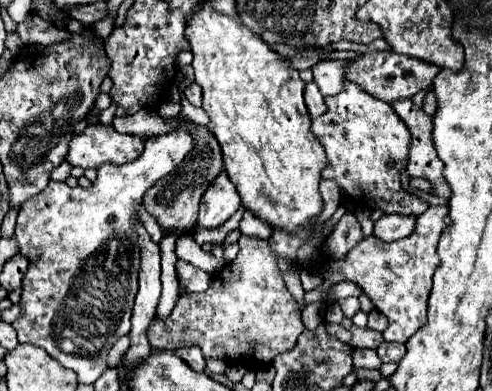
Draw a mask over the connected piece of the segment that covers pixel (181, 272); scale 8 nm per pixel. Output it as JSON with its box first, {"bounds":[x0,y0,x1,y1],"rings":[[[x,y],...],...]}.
{"bounds":[176,260,212,292],"rings":[[[178,260],[176,274],[188,292],[206,292],[210,288],[210,282],[212,282],[208,272],[194,268],[192,264],[188,264],[184,260]]]}

